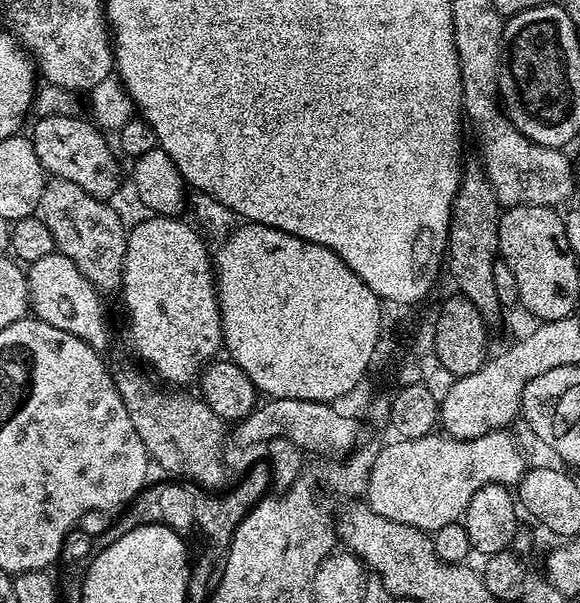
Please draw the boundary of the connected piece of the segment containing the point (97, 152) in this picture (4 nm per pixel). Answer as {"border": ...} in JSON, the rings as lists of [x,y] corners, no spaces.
{"border":[[[50,115],[36,117],[34,123],[36,126],[30,130],[32,146],[45,174],[70,179],[70,183],[78,183],[82,191],[95,197],[112,199],[120,185],[120,165],[116,162],[117,154],[114,149],[112,154],[112,149],[104,138],[107,136],[91,120],[83,116]]]}

